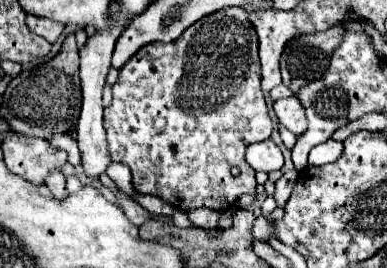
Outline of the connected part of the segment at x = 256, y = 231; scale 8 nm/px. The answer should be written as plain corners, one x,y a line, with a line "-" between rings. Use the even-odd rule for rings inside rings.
259,216
255,220
251,232
254,238
267,243
272,230
272,224
270,222
268,223
265,217

